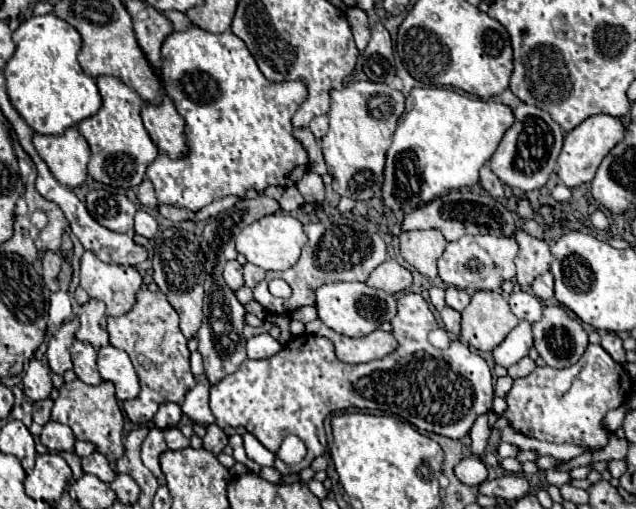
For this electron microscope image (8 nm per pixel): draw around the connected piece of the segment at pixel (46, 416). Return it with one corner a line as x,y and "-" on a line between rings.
43,399
33,403
33,421
45,425
51,419
51,407
53,407
53,399

